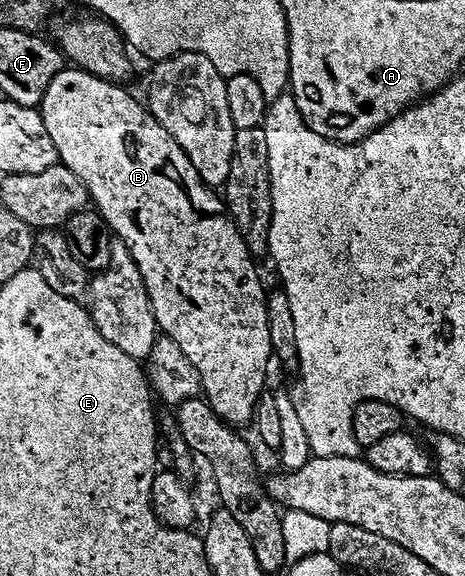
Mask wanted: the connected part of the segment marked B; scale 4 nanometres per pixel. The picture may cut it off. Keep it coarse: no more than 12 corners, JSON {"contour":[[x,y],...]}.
{"contour":[[118,83],[38,109],[227,425],[272,359],[224,201]]}

